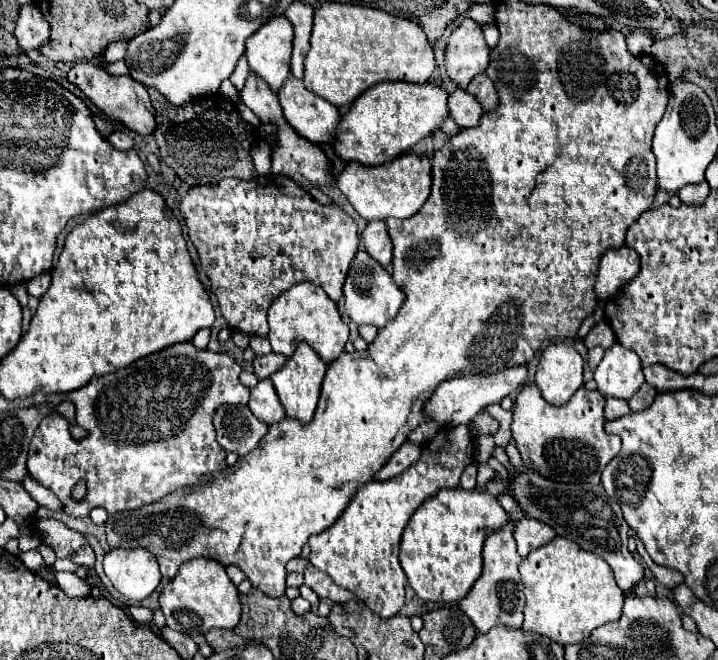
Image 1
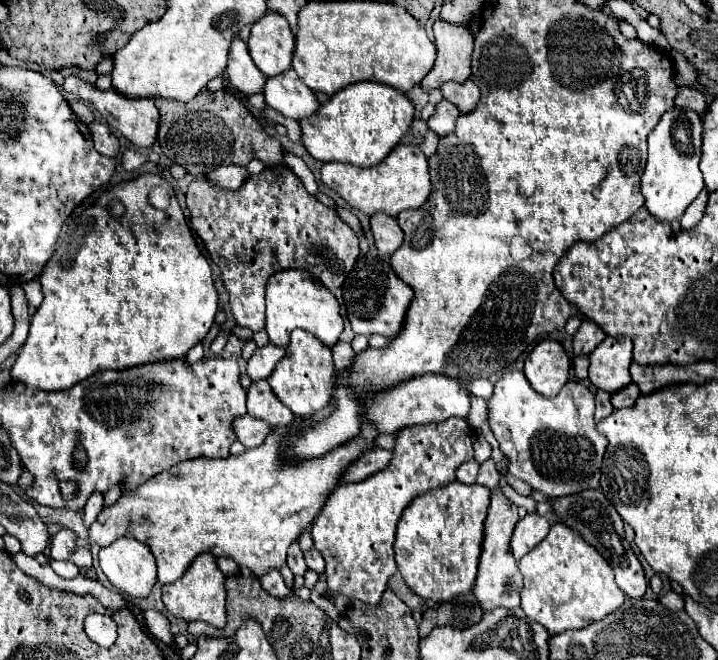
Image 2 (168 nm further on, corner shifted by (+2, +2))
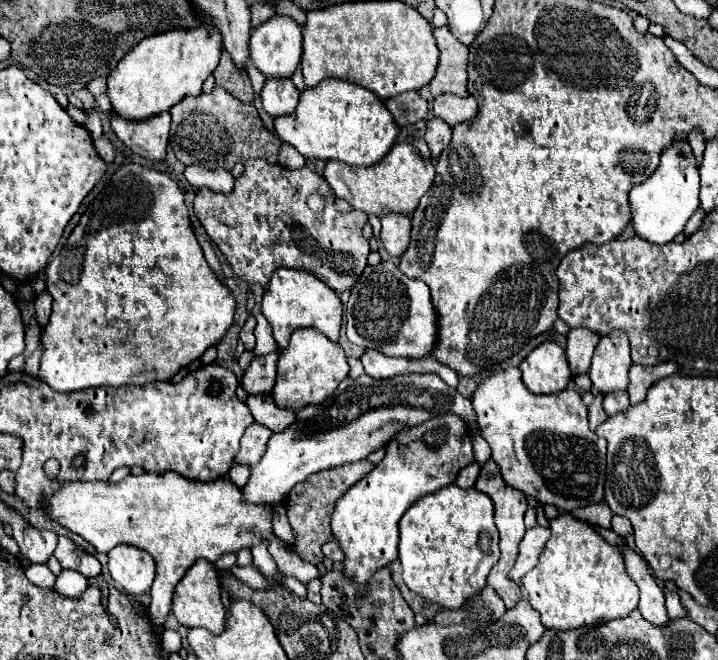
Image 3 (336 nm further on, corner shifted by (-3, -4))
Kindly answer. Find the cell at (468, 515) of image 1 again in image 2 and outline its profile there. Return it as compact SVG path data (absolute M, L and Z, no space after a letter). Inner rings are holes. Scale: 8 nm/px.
M453 481L443 489L435 489L431 493L423 493L421 497L413 499L411 505L403 511L397 525L397 537L395 537L393 549L395 549L397 567L413 593L431 601L449 601L455 595L463 595L473 589L473 583L477 577L477 563L481 555L483 521L489 509L489 497L491 497L489 489L479 483L465 485L465 483Z

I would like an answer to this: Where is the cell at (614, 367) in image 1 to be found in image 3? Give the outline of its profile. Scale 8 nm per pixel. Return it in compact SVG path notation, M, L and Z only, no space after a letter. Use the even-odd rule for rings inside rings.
M612 331L600 337L588 375L592 379L592 385L600 393L624 391L628 387L630 365L632 365L632 359L630 359L630 343L626 333Z

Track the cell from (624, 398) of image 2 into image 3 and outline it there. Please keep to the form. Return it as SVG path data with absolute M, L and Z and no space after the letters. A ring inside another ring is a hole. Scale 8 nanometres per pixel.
M612 391L612 393L606 393L604 399L602 399L602 407L606 411L608 417L624 411L628 407L628 393L626 391Z

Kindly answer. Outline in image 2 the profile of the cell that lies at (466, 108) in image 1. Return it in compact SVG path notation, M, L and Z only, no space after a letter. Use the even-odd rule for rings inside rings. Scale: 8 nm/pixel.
M445 99L439 101L439 103L435 105L433 117L427 121L429 129L435 131L435 133L439 133L441 137L447 135L447 133L451 133L451 131L455 129L455 123L457 123L459 115L461 115L461 111L455 109L455 107L457 107L457 105L453 105L451 101L445 101Z

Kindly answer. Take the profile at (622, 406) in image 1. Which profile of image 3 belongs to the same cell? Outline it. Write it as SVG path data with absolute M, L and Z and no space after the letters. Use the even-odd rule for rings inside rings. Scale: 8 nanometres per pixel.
M598 395L598 397L594 399L594 403L588 407L588 423L590 423L592 431L594 431L600 423L604 423L606 419L608 419L608 415L606 415L604 409L602 409L602 395Z

